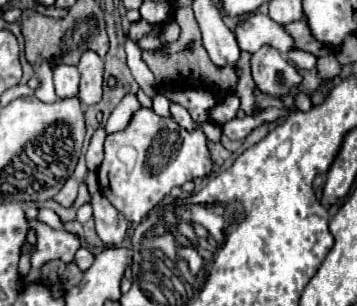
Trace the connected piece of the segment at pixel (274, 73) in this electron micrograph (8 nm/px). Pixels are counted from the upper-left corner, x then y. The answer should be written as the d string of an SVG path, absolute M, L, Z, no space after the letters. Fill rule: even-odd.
M262 46L250 62L256 88L268 98L290 96L302 84L300 72L272 46Z

